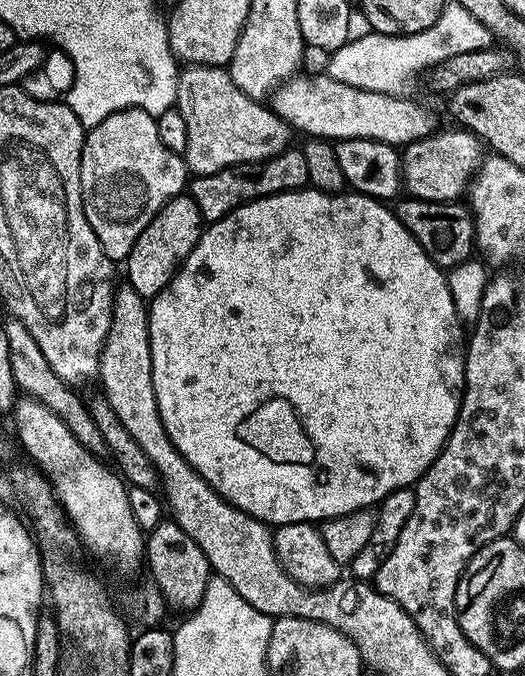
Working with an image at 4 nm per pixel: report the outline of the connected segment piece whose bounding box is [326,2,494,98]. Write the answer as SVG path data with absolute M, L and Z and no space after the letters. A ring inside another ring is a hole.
M449 3L448 9L430 30L413 36L378 36L367 34L361 40L353 39L331 53L327 75L340 84L362 92L377 92L382 96L404 98L412 83L437 64L460 54L468 54L491 47L492 34L468 10Z

